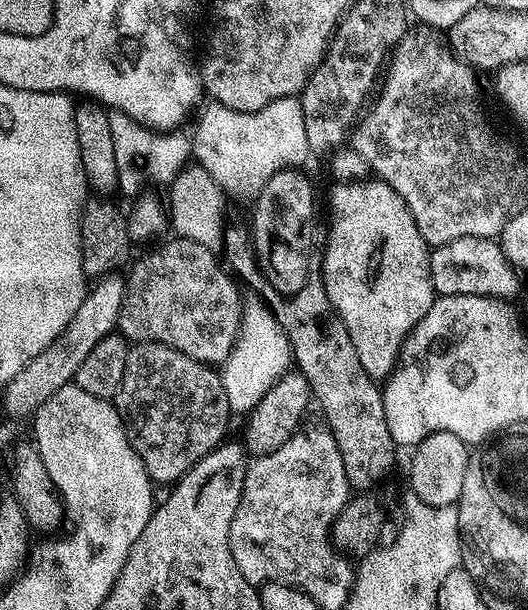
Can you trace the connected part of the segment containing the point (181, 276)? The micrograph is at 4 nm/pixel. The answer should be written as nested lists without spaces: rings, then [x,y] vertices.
[[[166,239],[162,248],[147,253],[127,275],[125,301],[117,319],[117,328],[120,335],[130,342],[171,346],[171,350],[179,350],[179,354],[187,354],[187,358],[197,360],[200,364],[224,365],[241,334],[242,289],[223,267],[214,249],[199,242],[172,239]]]

